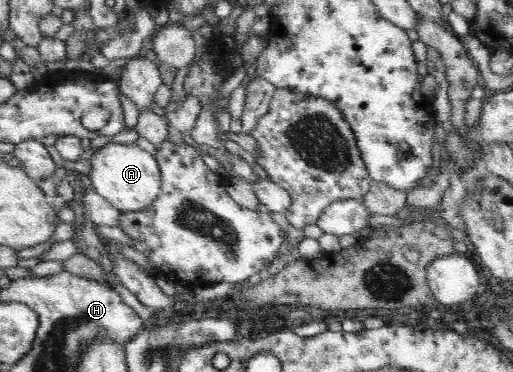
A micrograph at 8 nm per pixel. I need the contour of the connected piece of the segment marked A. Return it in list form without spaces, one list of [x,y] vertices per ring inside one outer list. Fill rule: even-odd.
[[[135,143],[107,144],[95,150],[89,174],[95,191],[123,213],[139,212],[153,204],[162,191],[162,174],[156,155]]]

